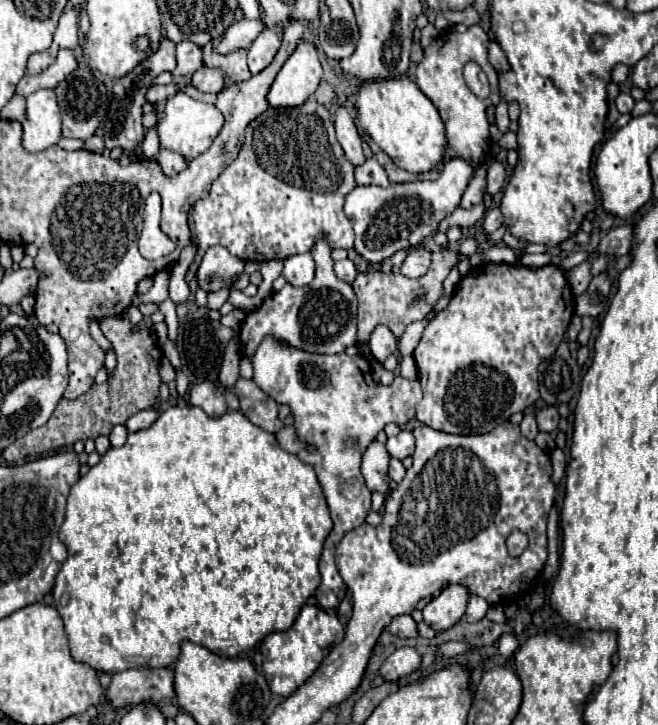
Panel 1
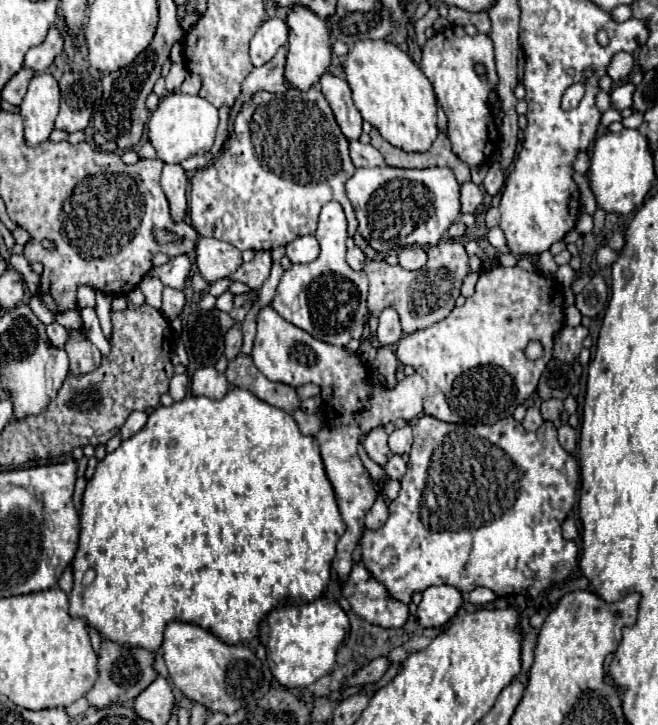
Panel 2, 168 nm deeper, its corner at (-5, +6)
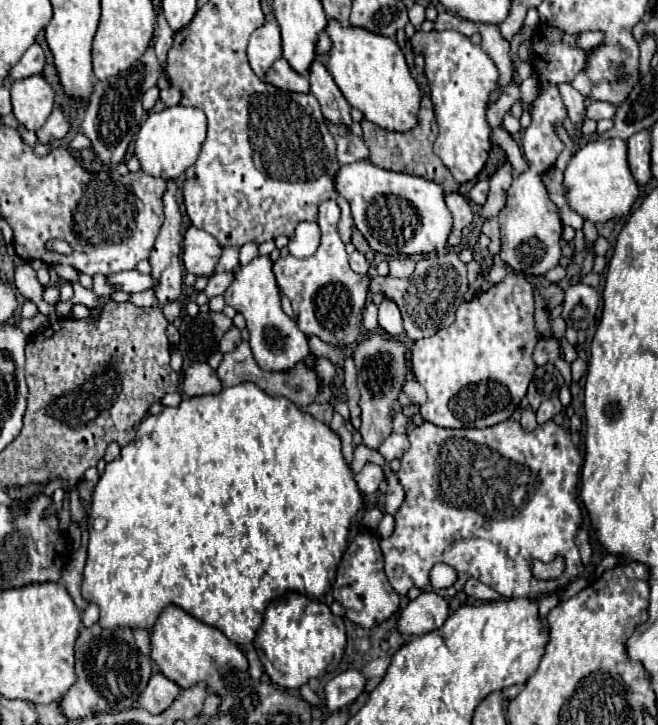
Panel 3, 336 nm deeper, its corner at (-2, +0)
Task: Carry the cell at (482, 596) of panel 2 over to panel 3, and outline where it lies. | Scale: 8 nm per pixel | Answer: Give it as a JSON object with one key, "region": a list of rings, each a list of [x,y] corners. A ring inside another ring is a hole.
{"region":[[[469,578],[465,582],[465,594],[473,600],[483,600],[483,602],[493,602],[493,600],[504,600],[505,598],[497,594],[493,588],[485,586],[477,578]]]}

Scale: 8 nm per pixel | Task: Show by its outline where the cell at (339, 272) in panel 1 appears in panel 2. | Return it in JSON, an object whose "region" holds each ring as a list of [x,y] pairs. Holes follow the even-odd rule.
{"region":[[[354,246],[352,250],[348,250],[348,264],[354,270],[362,270],[366,264],[366,256],[362,254],[362,250],[358,246]]]}

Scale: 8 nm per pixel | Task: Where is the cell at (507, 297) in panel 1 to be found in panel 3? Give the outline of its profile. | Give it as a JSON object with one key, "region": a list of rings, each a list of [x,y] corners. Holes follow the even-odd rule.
{"region":[[[507,274],[501,284],[477,294],[471,302],[457,308],[455,322],[441,328],[437,334],[417,340],[411,346],[411,370],[415,380],[425,388],[427,402],[421,404],[423,420],[441,428],[489,428],[509,420],[527,392],[527,386],[537,370],[533,348],[539,342],[535,328],[533,288],[523,274]]]}

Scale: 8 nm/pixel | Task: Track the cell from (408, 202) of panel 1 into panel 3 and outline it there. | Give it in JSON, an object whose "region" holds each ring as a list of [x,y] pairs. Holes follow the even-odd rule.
{"region":[[[363,160],[341,166],[335,188],[351,204],[355,226],[375,252],[387,256],[411,256],[433,254],[447,246],[453,218],[445,206],[441,184],[405,172],[383,170]]]}

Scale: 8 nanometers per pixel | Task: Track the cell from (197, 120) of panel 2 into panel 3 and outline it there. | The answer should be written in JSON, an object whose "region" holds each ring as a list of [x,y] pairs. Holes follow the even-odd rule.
{"region":[[[171,106],[163,112],[153,112],[143,122],[137,140],[135,140],[135,154],[141,162],[143,172],[151,176],[161,176],[165,180],[175,180],[181,172],[185,172],[197,160],[201,146],[207,134],[207,118],[201,108],[189,106]]]}

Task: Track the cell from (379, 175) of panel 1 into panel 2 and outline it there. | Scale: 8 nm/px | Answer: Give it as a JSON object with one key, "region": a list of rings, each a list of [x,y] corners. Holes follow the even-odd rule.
{"region":[[[350,140],[350,158],[354,162],[354,166],[384,166],[384,158],[382,154],[372,146],[372,144],[362,144],[358,140]]]}

